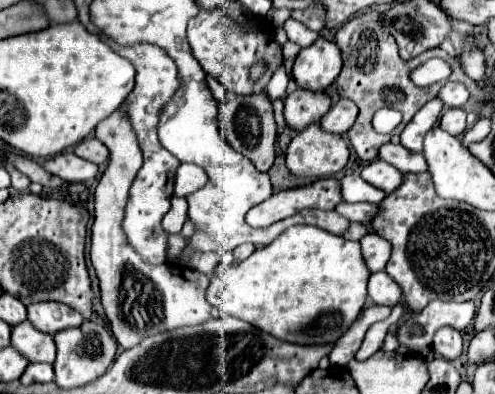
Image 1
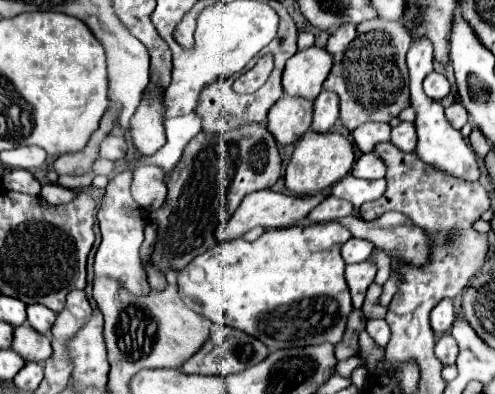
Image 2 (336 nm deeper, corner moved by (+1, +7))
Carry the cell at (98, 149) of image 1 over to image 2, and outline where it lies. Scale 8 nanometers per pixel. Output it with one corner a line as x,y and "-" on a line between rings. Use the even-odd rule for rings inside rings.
106,136
100,144
100,158
106,158
106,160
122,160
126,156
126,140
124,136

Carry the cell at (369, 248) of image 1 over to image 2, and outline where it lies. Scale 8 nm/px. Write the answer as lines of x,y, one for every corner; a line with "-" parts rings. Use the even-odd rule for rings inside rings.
350,238
348,242
342,244
342,258
346,260
346,264
356,264
356,262
364,262
370,258
374,250
374,244
368,240
360,240
360,238

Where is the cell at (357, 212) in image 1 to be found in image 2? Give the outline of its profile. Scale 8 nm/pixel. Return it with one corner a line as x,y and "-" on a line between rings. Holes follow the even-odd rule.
326,196
310,214
308,220
310,222
330,222
330,220
338,220
344,216
350,216
354,212
354,206
348,204
346,200
334,198
334,196

